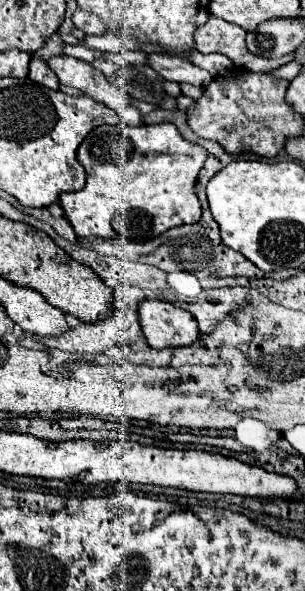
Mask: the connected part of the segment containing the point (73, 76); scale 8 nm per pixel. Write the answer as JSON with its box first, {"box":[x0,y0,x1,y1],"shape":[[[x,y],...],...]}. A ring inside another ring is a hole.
{"box":[47,54,131,110],"shape":[[[65,54],[49,58],[47,64],[55,70],[61,84],[81,90],[85,96],[105,104],[107,108],[123,110],[131,106],[131,98],[113,84],[109,84],[103,72],[95,70],[91,64]]]}

